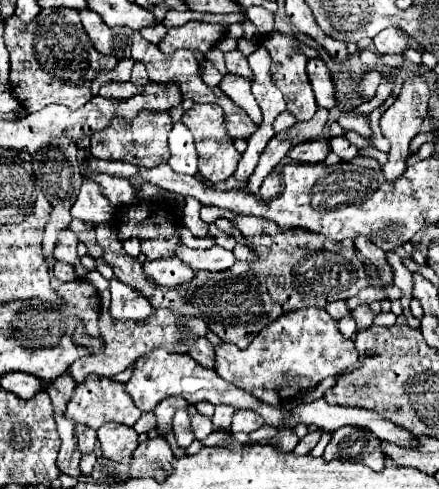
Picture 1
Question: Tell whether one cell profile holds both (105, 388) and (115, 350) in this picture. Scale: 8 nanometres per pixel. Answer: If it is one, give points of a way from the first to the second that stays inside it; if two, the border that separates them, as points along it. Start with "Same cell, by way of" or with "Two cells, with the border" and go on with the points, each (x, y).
Two cells, with the border (75, 384), (82, 383), (82, 381), (87, 376), (90, 376), (92, 373), (96, 373), (96, 375), (102, 377), (112, 378)

